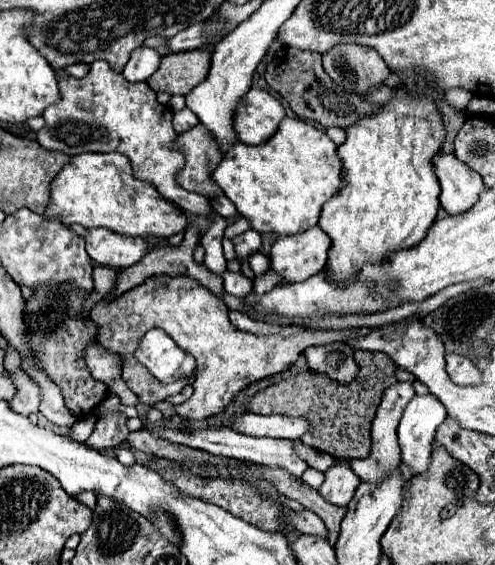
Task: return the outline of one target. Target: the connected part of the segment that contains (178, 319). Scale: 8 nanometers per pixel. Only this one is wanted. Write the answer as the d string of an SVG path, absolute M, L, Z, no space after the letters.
M153 275L141 285L125 291L121 297L115 297L107 303L97 303L91 309L91 319L99 325L97 341L109 349L117 351L125 359L123 381L131 391L135 391L141 403L151 405L151 393L155 377L135 361L133 351L137 341L153 327L169 331L171 339L191 353L197 361L197 375L193 381L195 393L185 403L177 405L177 413L185 419L203 419L211 417L225 409L231 399L249 383L265 379L269 375L285 371L291 363L297 361L303 349L311 345L326 345L345 342L349 337L365 335L369 329L349 329L349 331L323 331L323 333L299 333L293 337L259 337L247 331L237 329L229 321L229 307L205 289L199 281L187 275Z

